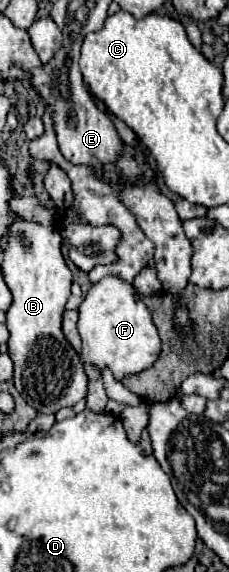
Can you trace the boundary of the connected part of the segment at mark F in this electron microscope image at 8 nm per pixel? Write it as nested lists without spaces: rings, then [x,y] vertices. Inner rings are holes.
[[[109,275],[93,283],[79,305],[79,335],[83,339],[83,361],[93,363],[99,369],[109,367],[115,379],[139,373],[157,361],[161,351],[161,339],[151,319],[147,305],[141,301],[139,291],[121,277]]]

